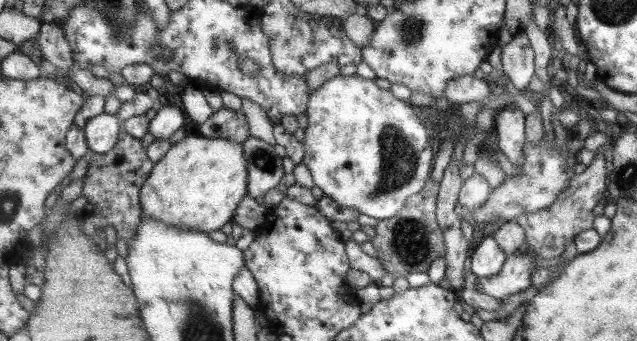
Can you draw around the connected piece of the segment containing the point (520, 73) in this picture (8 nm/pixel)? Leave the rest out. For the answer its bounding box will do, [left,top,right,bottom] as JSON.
[501,30,535,93]

